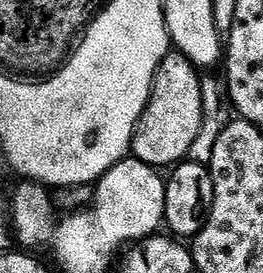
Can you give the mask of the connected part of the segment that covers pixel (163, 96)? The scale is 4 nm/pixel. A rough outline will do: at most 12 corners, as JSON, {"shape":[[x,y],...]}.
{"shape":[[172,50],[158,66],[131,155],[168,170],[202,130],[201,73]]}

